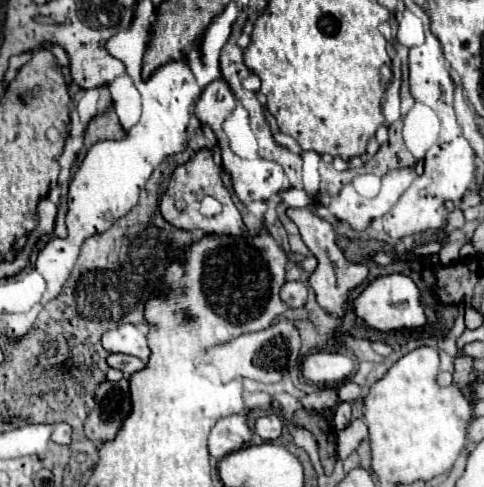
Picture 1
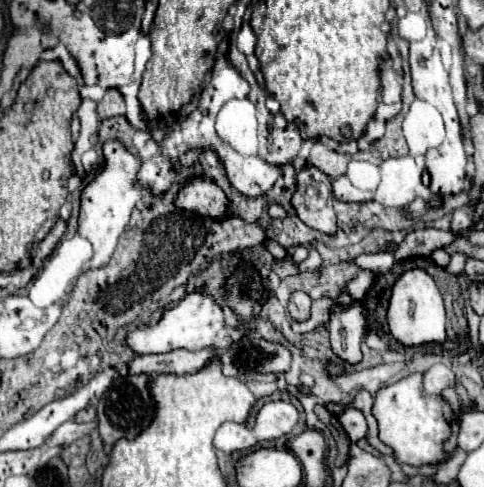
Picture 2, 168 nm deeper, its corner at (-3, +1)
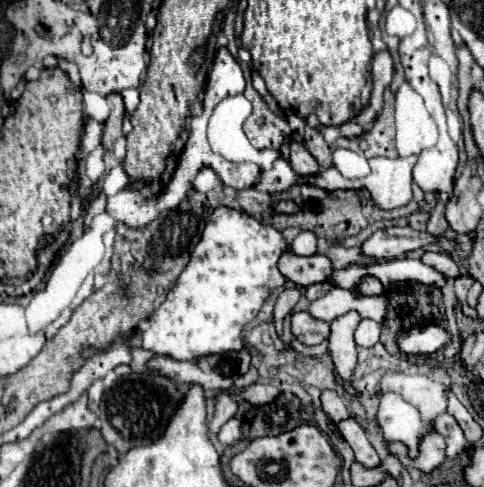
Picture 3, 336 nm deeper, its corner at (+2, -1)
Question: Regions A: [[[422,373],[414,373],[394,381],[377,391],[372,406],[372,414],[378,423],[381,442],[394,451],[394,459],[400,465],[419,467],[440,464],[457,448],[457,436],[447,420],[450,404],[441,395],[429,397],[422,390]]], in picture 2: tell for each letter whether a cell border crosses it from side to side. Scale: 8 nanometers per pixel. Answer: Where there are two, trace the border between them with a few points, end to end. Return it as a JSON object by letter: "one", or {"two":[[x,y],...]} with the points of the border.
{"A":"one"}

